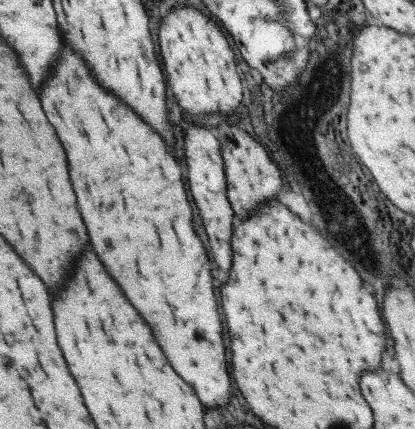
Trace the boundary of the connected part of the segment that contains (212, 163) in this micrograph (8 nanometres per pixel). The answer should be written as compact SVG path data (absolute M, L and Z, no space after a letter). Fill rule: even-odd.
M192 126L186 132L185 158L188 166L188 184L190 184L190 194L195 203L200 208L202 222L206 228L206 234L210 238L210 252L214 256L214 262L220 266L220 270L228 272L232 266L232 222L234 222L235 212L227 197L227 180L225 164L221 155L219 140L212 134L212 130Z

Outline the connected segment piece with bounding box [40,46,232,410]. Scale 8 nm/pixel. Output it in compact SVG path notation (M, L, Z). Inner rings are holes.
M64 46L61 56L56 72L40 90L40 102L68 156L70 180L77 196L78 210L90 234L90 242L94 244L104 268L118 282L136 312L140 312L152 328L152 334L170 366L184 382L194 386L194 392L204 408L216 410L230 400L232 384L222 344L222 324L214 296L210 262L206 248L192 226L192 208L184 189L182 170L166 150L164 140L148 128L148 124L144 124L132 108L122 104L117 96L112 96L111 92L92 80L91 70L77 52Z

